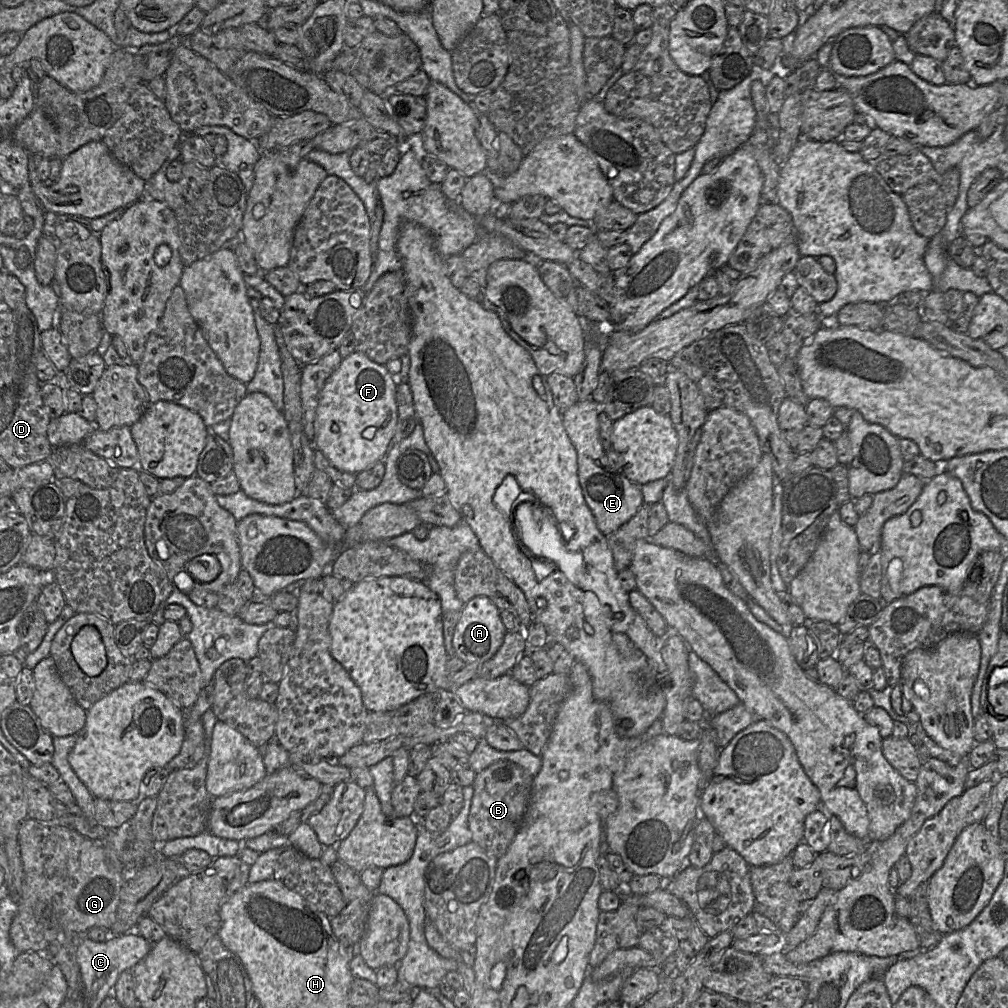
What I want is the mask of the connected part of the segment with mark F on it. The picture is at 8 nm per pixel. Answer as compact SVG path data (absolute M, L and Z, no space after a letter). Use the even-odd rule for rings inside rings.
M354 351L342 359L321 391L315 420L315 448L337 469L358 474L384 461L396 431L398 381L384 365Z

